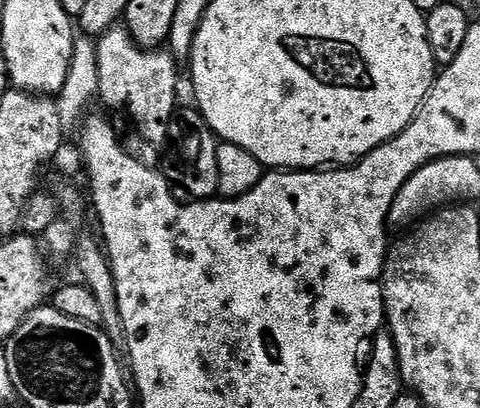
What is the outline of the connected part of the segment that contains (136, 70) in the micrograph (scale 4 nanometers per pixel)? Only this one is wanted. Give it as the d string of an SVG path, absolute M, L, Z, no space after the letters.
M121 25L111 28L106 35L100 36L96 40L96 47L99 71L97 94L100 101L105 102L111 110L126 115L133 122L138 137L149 146L144 158L149 161L153 161L153 158L156 160L159 151L153 147L164 148L173 115L179 109L178 60L174 59L168 50L140 47Z

